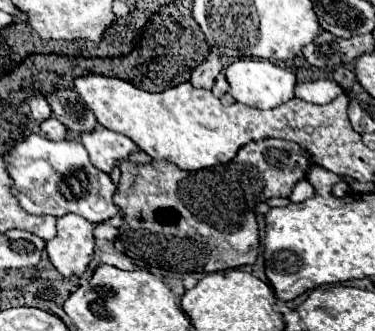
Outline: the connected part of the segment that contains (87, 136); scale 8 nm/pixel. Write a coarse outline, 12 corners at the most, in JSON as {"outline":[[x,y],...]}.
{"outline":[[106,127],[78,135],[92,165],[110,173],[138,149]]}

